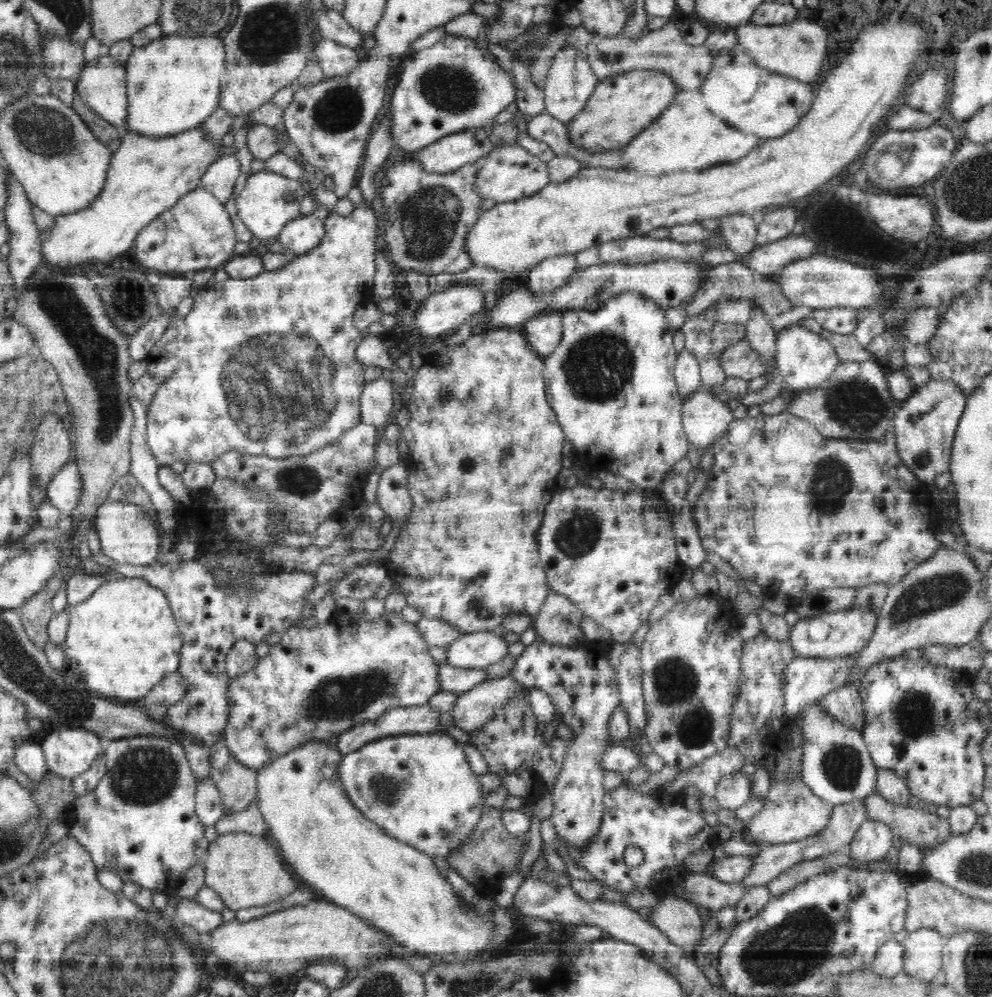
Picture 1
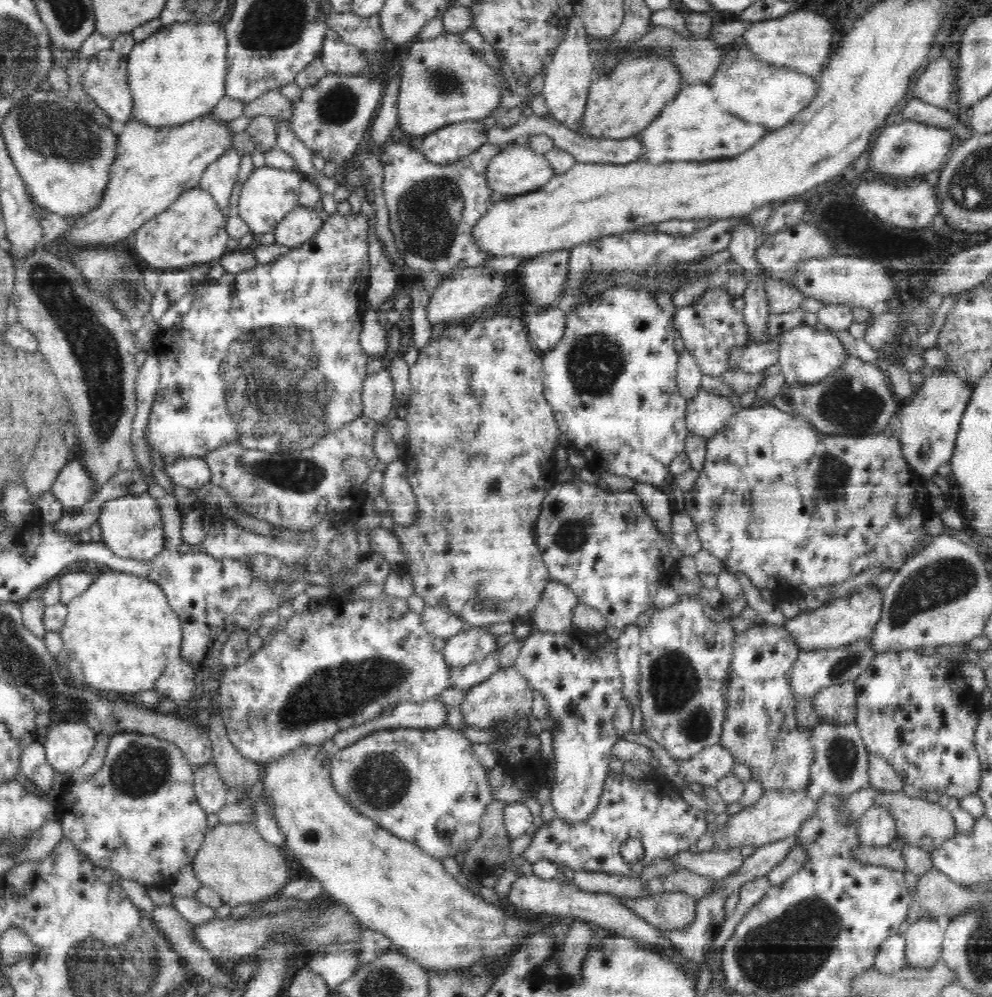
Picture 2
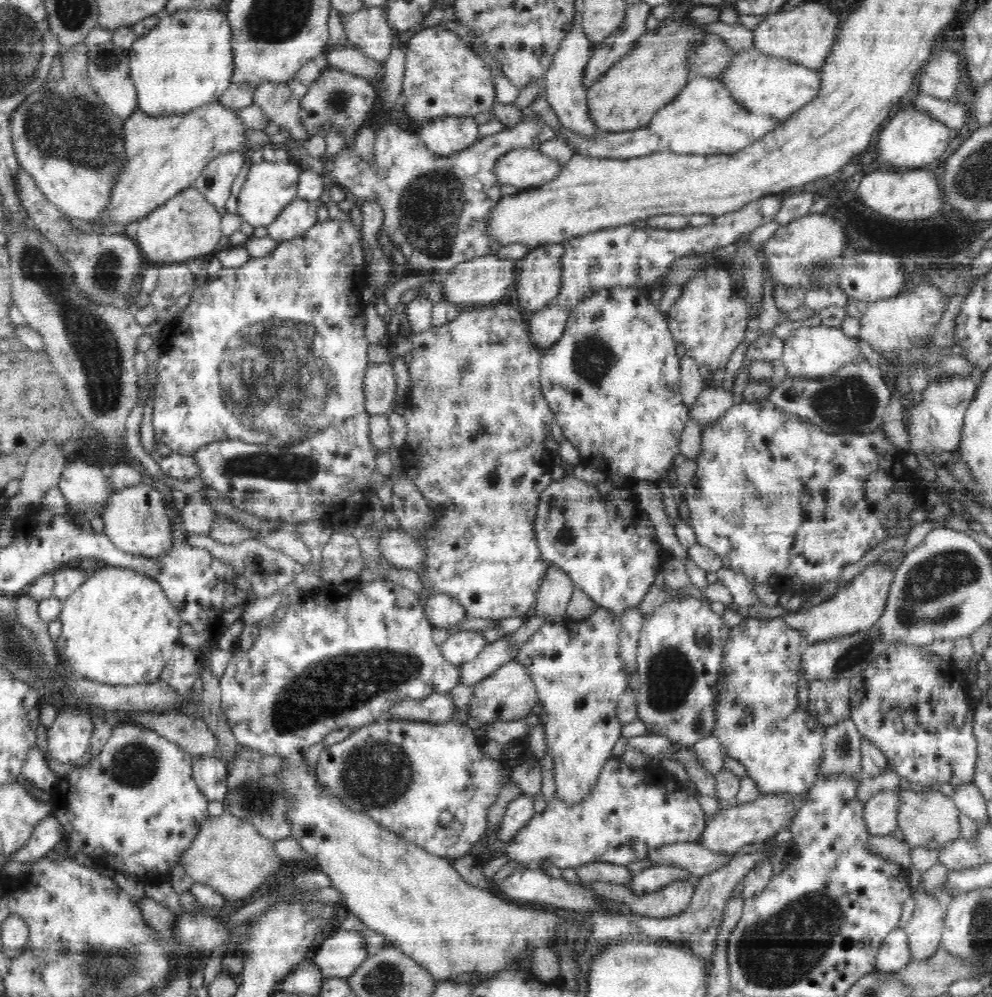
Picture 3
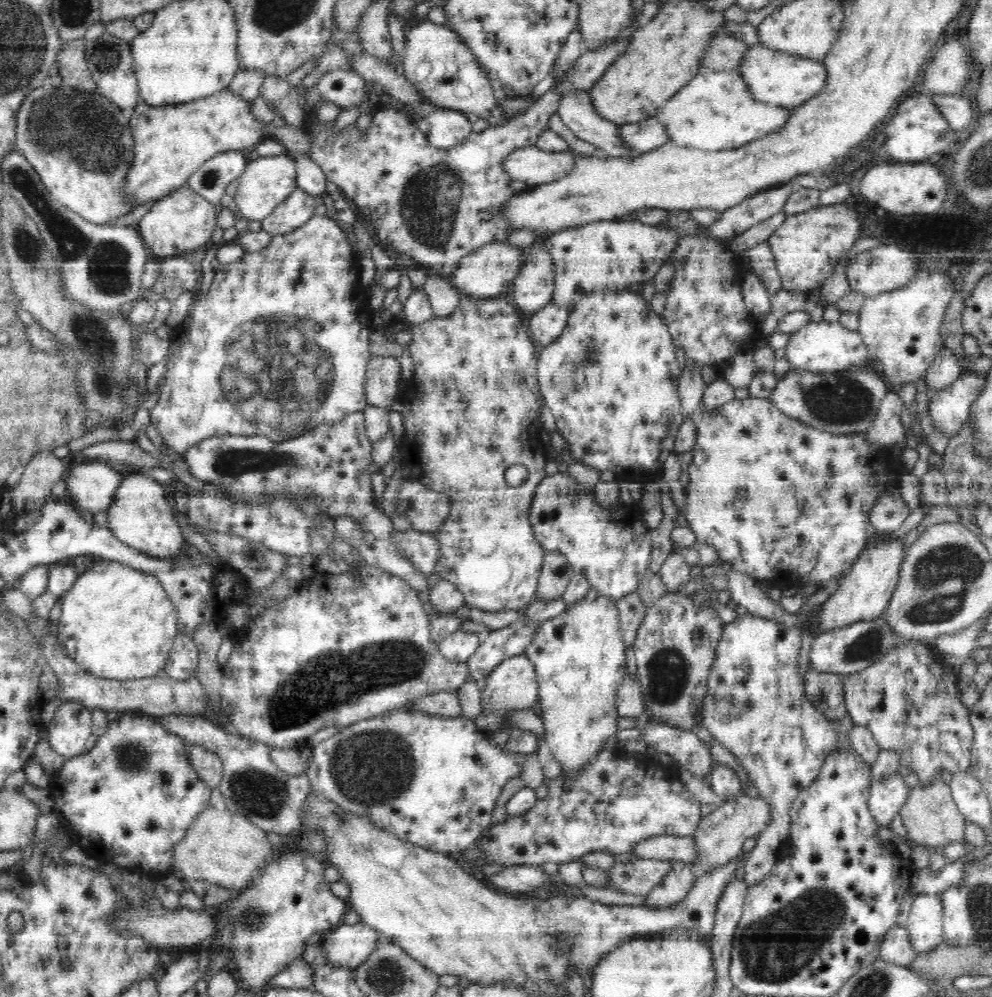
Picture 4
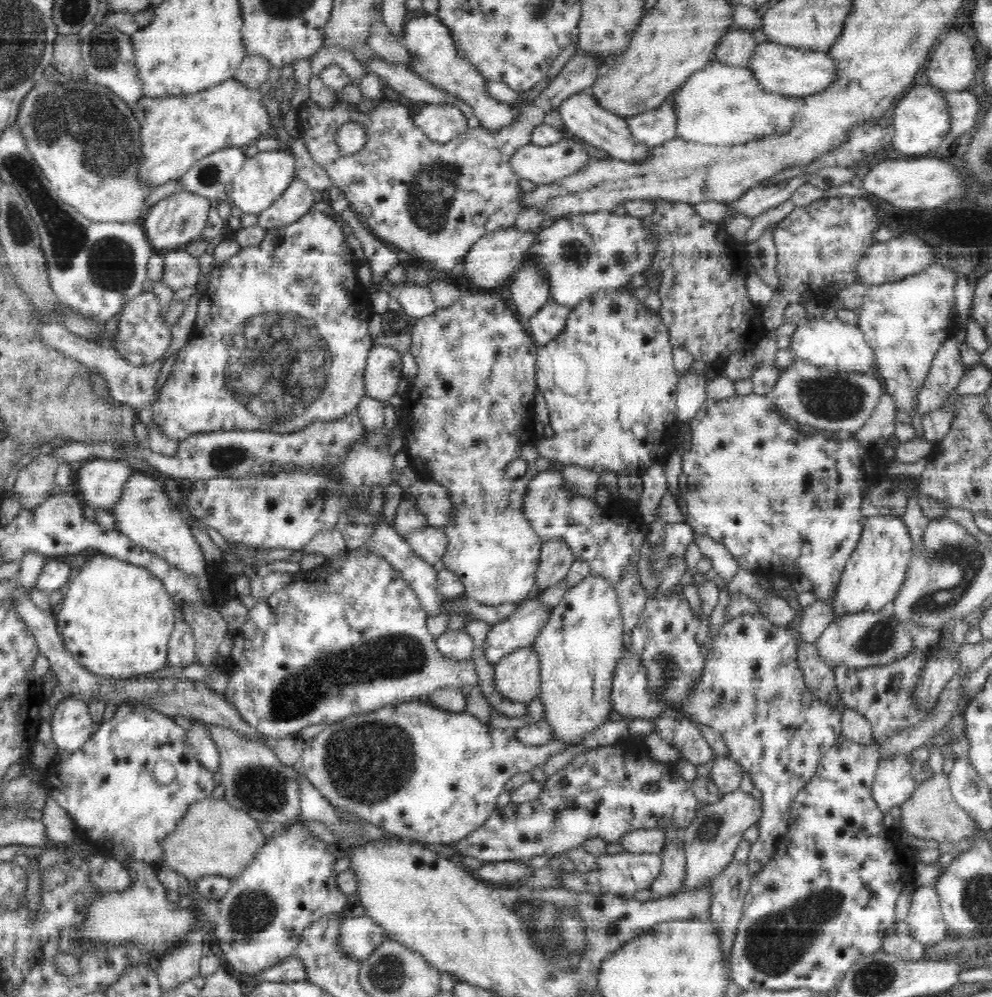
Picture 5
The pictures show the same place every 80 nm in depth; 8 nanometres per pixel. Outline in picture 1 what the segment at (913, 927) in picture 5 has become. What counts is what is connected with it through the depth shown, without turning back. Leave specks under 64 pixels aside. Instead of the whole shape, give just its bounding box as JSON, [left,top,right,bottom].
[904,928,946,981]

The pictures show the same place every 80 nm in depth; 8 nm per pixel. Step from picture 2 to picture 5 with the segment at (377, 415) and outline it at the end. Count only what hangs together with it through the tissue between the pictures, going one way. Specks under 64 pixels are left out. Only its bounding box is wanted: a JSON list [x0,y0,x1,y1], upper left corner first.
[365,345,402,404]

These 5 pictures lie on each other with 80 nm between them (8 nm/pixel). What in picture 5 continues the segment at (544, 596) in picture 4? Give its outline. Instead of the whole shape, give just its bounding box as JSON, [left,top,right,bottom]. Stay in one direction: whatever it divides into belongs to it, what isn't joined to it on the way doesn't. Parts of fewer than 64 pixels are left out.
[535,539,574,592]

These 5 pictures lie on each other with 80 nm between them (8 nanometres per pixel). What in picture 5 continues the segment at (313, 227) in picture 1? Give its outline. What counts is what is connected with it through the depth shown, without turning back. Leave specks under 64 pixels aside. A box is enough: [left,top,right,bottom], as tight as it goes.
[257,175,315,229]

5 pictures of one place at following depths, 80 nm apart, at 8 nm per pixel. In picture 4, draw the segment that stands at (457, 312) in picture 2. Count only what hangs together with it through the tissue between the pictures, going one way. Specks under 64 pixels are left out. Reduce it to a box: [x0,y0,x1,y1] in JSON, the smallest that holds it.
[448,239,523,300]

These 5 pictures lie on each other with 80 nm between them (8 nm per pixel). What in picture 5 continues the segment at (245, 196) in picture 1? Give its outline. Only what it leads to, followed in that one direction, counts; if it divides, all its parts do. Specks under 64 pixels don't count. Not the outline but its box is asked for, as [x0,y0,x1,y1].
[230,150,296,214]

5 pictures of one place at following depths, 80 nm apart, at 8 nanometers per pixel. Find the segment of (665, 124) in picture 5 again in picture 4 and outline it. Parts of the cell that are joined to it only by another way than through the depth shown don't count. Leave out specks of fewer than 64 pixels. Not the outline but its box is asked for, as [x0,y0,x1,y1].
[618,114,669,154]

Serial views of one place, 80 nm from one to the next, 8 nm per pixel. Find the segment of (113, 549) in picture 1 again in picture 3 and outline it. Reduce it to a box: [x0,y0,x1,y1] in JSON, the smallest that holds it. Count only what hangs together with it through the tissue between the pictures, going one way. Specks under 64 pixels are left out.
[100,481,173,559]

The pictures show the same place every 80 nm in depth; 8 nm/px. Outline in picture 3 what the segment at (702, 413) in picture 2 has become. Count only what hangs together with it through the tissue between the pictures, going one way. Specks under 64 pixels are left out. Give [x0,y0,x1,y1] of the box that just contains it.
[688,386,734,429]

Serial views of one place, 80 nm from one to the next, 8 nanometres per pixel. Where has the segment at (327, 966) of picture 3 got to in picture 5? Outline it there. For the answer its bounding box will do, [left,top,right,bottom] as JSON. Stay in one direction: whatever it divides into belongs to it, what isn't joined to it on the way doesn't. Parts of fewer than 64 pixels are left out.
[340,915,386,962]

